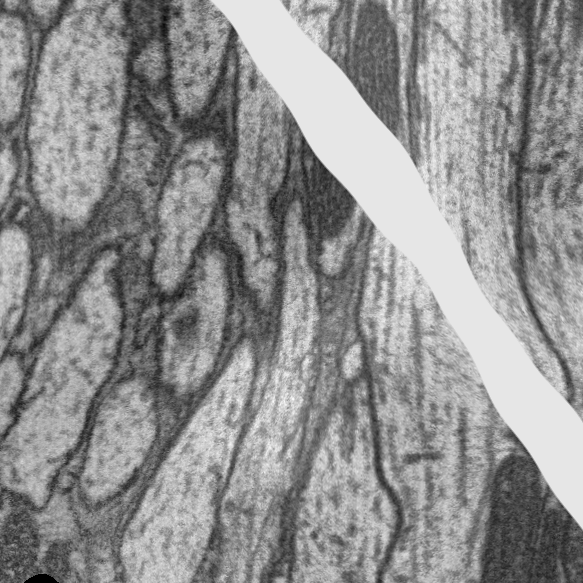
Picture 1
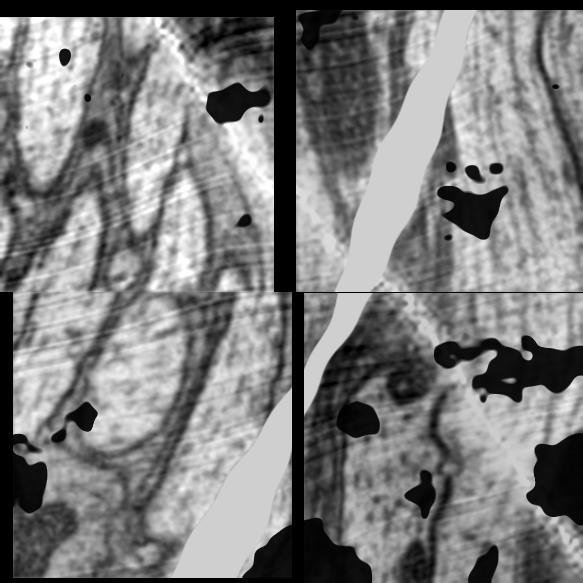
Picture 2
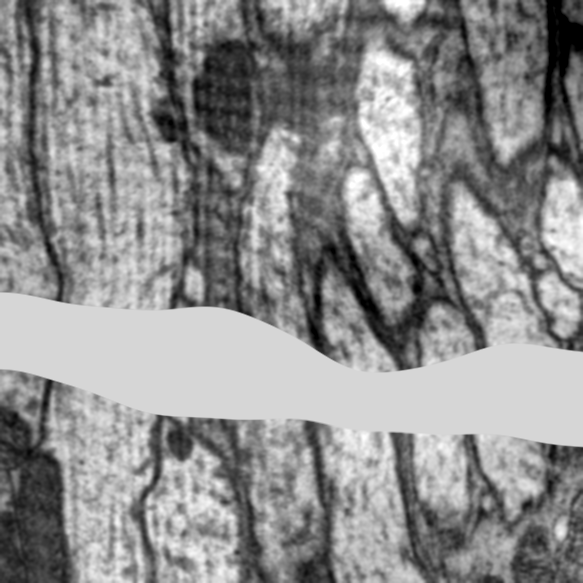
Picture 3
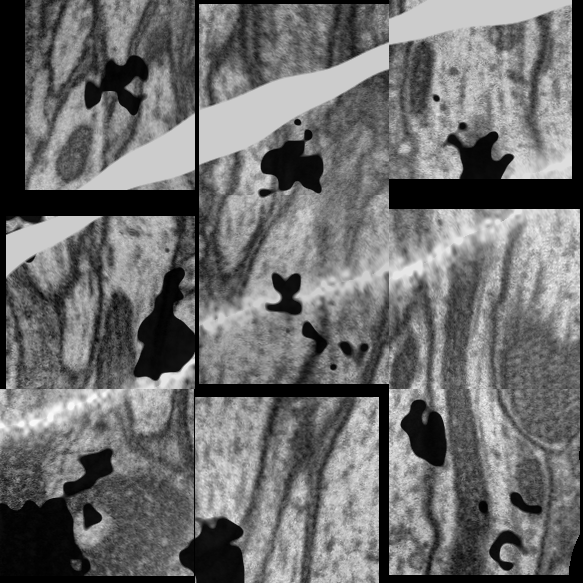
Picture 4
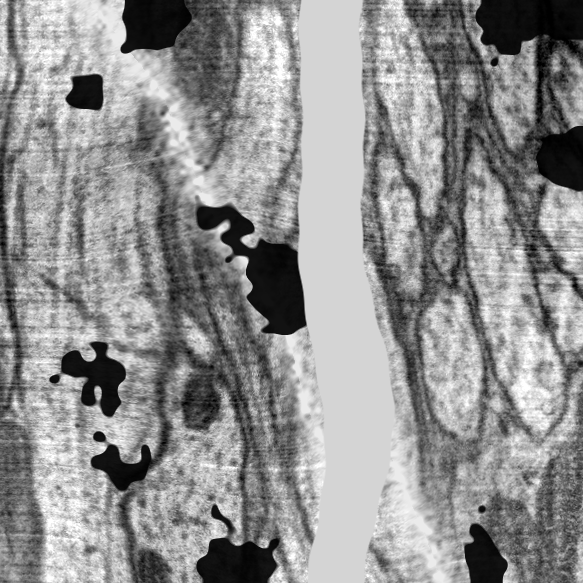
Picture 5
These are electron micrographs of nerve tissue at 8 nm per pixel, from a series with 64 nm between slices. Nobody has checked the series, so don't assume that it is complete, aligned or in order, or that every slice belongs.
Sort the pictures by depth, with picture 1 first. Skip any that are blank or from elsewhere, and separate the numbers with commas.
1, 3, 2, 5, 4

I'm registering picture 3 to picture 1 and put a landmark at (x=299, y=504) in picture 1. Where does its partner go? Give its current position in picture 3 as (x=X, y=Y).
(x=231, y=510)

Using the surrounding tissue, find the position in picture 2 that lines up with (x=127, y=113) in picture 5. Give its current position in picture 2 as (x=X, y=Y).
(x=458, y=116)

